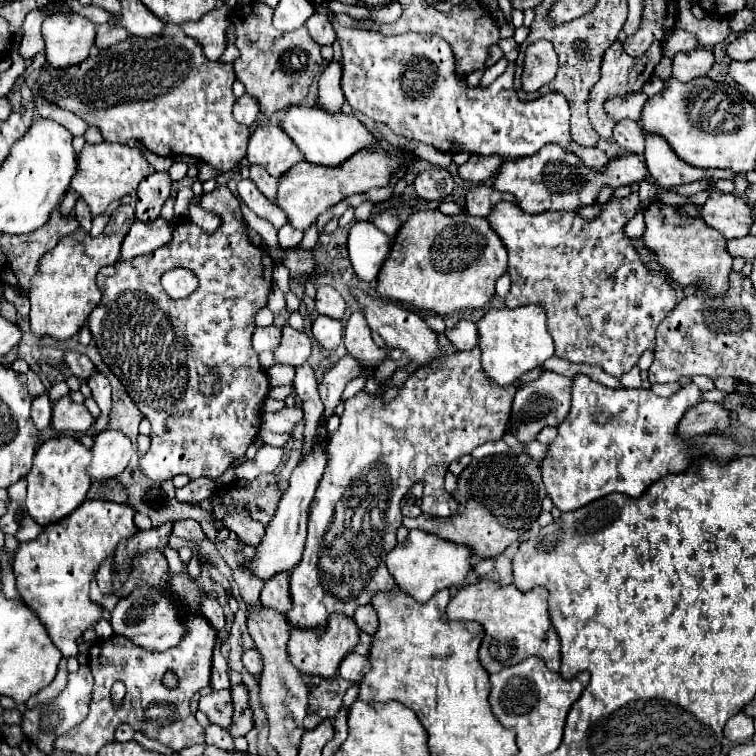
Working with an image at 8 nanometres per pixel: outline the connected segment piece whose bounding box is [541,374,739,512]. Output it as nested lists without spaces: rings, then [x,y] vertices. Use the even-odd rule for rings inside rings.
[[[575,376],[569,416],[559,426],[559,434],[541,462],[543,482],[553,506],[559,512],[571,512],[611,492],[637,498],[653,480],[669,472],[683,472],[701,456],[717,458],[719,462],[733,458],[739,452],[739,444],[729,438],[701,434],[695,440],[681,440],[675,434],[681,412],[697,402],[701,402],[701,390],[695,384],[681,388],[669,398],[661,398],[645,388],[613,390],[593,382],[589,376]]]

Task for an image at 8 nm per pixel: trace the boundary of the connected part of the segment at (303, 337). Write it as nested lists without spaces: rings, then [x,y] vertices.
[[[285,326],[283,336],[281,336],[281,344],[275,350],[277,364],[301,366],[307,362],[309,354],[311,354],[311,338],[305,332]]]

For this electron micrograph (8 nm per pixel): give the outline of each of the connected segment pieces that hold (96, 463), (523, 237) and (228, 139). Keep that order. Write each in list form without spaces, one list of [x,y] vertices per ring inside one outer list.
[[[103,430],[95,436],[91,448],[93,460],[89,466],[91,480],[107,480],[119,476],[133,454],[133,442],[119,430]]]
[[[629,194],[627,198],[623,200],[611,200],[607,204],[601,206],[601,214],[599,218],[595,218],[593,222],[585,222],[577,212],[545,212],[545,214],[527,214],[527,212],[521,212],[521,208],[513,202],[499,202],[491,214],[487,216],[487,222],[489,226],[495,230],[495,234],[503,240],[507,252],[509,252],[509,276],[511,276],[511,290],[505,298],[505,304],[509,308],[517,308],[517,306],[523,306],[523,304],[537,304],[541,308],[545,308],[545,316],[547,316],[547,326],[549,326],[549,334],[553,336],[553,342],[555,342],[555,356],[557,358],[565,358],[569,362],[575,362],[575,364],[595,364],[595,366],[601,366],[607,374],[619,378],[623,372],[629,372],[629,368],[633,368],[637,364],[637,360],[641,358],[641,354],[645,350],[651,350],[653,348],[653,342],[655,342],[655,328],[657,324],[675,308],[677,304],[677,298],[675,298],[675,290],[671,288],[671,284],[667,282],[667,276],[663,272],[653,272],[649,268],[645,268],[641,264],[641,260],[637,258],[637,250],[633,248],[631,240],[627,236],[623,236],[623,226],[635,216],[639,208],[639,196],[637,194]]]
[[[165,26],[161,36],[151,36],[151,38],[139,38],[139,36],[129,36],[127,40],[111,46],[111,48],[95,48],[83,62],[79,64],[71,64],[71,66],[65,66],[65,68],[51,68],[51,66],[45,66],[39,76],[37,76],[37,92],[49,102],[49,104],[55,104],[63,110],[69,110],[77,116],[81,116],[87,126],[95,126],[101,130],[103,138],[107,142],[129,142],[129,140],[137,140],[141,142],[147,150],[151,150],[153,154],[159,154],[159,156],[193,156],[193,158],[199,158],[207,164],[211,164],[213,168],[219,168],[223,172],[235,168],[237,164],[241,164],[241,160],[247,156],[247,142],[249,142],[249,128],[247,126],[241,126],[239,122],[233,120],[233,104],[235,104],[235,96],[231,92],[231,86],[235,82],[235,74],[233,74],[233,66],[222,61],[213,62],[210,60],[203,60],[203,50],[201,50],[201,44],[183,34],[181,26]]]

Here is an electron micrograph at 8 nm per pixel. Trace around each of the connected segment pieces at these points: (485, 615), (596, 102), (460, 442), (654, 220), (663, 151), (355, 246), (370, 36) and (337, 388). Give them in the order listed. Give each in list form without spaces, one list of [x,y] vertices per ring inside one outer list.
[[[479,580],[475,584],[461,586],[457,596],[451,598],[447,606],[447,618],[451,621],[475,621],[485,628],[485,638],[479,648],[481,664],[487,672],[499,672],[507,666],[515,666],[517,662],[529,656],[541,656],[547,660],[547,668],[559,672],[561,668],[561,644],[559,636],[551,624],[547,612],[547,596],[545,588],[533,588],[529,592],[517,590],[511,586],[499,586],[491,580]]]
[[[617,40],[609,52],[605,52],[605,60],[603,60],[603,66],[601,66],[601,78],[599,82],[593,86],[591,94],[589,94],[589,120],[591,120],[591,126],[599,132],[601,138],[609,140],[611,138],[611,130],[615,126],[615,120],[611,120],[607,114],[605,114],[605,100],[609,98],[615,98],[615,96],[625,96],[625,94],[633,94],[633,92],[639,92],[641,86],[651,78],[653,74],[653,68],[659,64],[659,60],[663,58],[663,52],[661,52],[661,44],[653,44],[647,54],[643,58],[631,58],[625,54],[623,50],[623,44]]]
[[[473,348],[469,352],[443,356],[433,364],[415,370],[413,376],[407,378],[397,398],[391,402],[383,402],[381,396],[369,394],[365,390],[357,392],[355,398],[349,398],[345,402],[345,412],[341,414],[341,424],[327,446],[327,466],[311,504],[303,560],[291,572],[293,608],[285,614],[289,624],[323,628],[329,614],[343,612],[345,616],[353,616],[359,606],[371,602],[375,592],[393,590],[395,580],[387,570],[385,556],[397,546],[395,532],[401,526],[401,498],[415,482],[423,480],[422,513],[439,517],[453,516],[459,502],[443,486],[443,476],[447,474],[449,464],[465,454],[471,454],[485,442],[501,440],[507,428],[515,392],[527,382],[537,380],[541,374],[543,370],[535,368],[533,372],[521,376],[517,384],[493,384],[493,380],[489,380],[481,368],[479,348]]]
[[[653,202],[645,212],[645,232],[641,236],[647,250],[653,252],[655,262],[661,266],[661,270],[681,286],[699,282],[699,286],[705,286],[709,294],[719,296],[727,290],[727,280],[731,274],[731,256],[727,252],[725,238],[709,228],[705,220],[685,216],[679,206]]]
[[[647,134],[645,136],[645,162],[649,168],[651,178],[661,188],[673,188],[679,184],[695,182],[701,178],[730,179],[733,178],[733,171],[722,169],[699,170],[691,164],[685,164],[665,142],[659,134]]]
[[[355,222],[347,236],[347,250],[355,274],[365,282],[375,282],[391,252],[393,238],[373,222]]]
[[[331,18],[333,30],[343,50],[343,92],[355,112],[387,124],[395,134],[425,142],[441,152],[469,152],[479,156],[501,154],[505,158],[523,158],[539,152],[545,144],[571,144],[569,104],[561,94],[545,94],[533,102],[521,102],[513,90],[515,64],[507,64],[505,72],[489,88],[467,88],[465,78],[453,70],[453,52],[445,40],[433,34],[401,34],[383,36],[379,32],[343,28]]]
[[[345,354],[333,368],[329,368],[323,376],[323,382],[319,382],[319,394],[321,400],[325,404],[325,416],[329,418],[335,410],[335,406],[341,402],[341,394],[343,388],[349,380],[361,376],[365,372],[365,368],[361,366],[361,362],[349,354]]]

